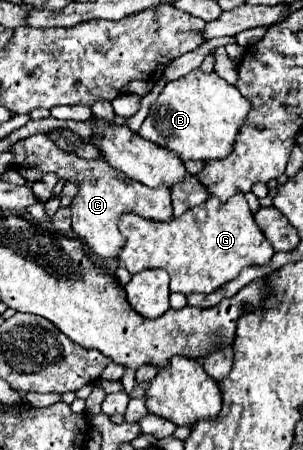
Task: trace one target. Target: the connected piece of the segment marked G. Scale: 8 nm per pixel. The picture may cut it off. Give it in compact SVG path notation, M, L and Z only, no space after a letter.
M235 194L227 202L219 202L217 198L211 196L207 202L195 208L189 208L183 216L171 218L169 222L155 222L155 220L147 220L129 212L119 218L119 230L125 236L125 246L121 248L117 256L119 262L131 274L137 274L139 270L145 270L145 268L163 268L171 276L171 292L183 292L183 294L191 294L191 292L211 294L221 284L237 278L237 274L243 268L267 264L271 256L275 254L275 250L271 248L263 232L259 232L259 226L255 224L253 212L249 210L243 194Z

